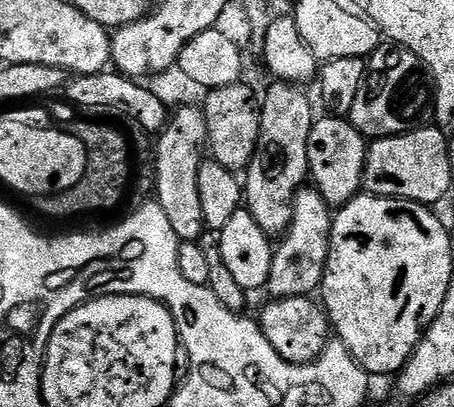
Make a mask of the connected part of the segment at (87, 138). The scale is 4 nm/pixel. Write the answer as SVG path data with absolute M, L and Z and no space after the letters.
M76 120L70 125L72 135L77 136L88 151L88 161L82 178L70 190L58 192L54 196L42 196L35 201L37 210L52 220L72 220L75 216L88 216L91 212L108 212L111 208L118 207L120 199L124 196L124 187L128 184L128 140L118 129L107 128L104 125L107 123L92 123L96 124L87 124L84 120Z

